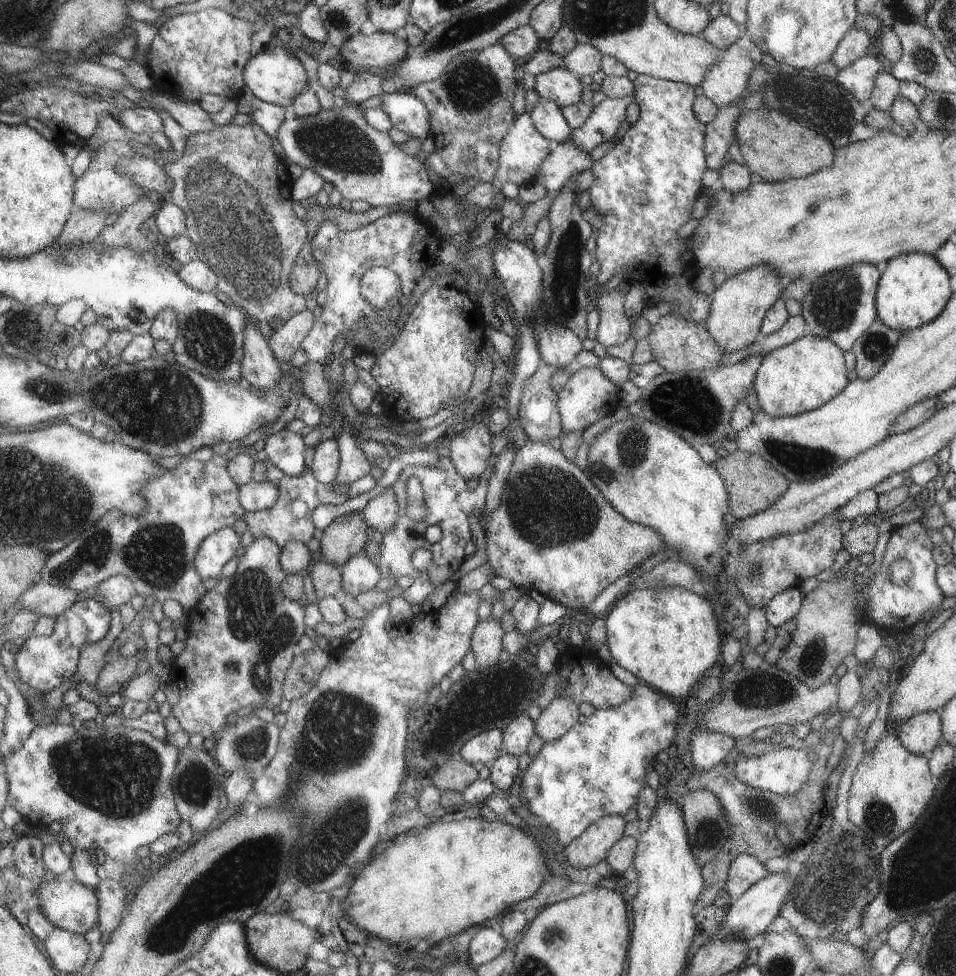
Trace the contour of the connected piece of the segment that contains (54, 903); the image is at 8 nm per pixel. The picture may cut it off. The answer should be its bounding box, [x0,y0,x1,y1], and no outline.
[35,881,99,935]

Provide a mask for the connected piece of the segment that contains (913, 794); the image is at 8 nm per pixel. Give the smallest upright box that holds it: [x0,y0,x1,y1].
[848,725,936,848]

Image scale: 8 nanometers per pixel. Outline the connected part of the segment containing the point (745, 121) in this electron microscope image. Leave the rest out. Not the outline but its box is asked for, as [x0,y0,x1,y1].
[718,104,835,192]

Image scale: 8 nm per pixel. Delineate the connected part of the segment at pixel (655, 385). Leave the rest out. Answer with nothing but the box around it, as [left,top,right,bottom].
[641,313,763,449]

